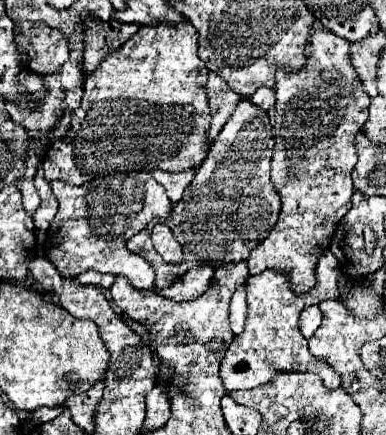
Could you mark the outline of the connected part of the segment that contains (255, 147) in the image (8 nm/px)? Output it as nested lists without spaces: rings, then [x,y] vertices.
[[[242,100],[242,102],[236,106],[236,112],[230,116],[228,124],[222,128],[222,132],[218,134],[218,138],[212,142],[210,152],[208,152],[208,158],[206,158],[206,160],[200,164],[200,168],[196,170],[196,176],[194,176],[192,184],[186,188],[186,192],[184,192],[182,200],[180,200],[180,202],[176,204],[176,208],[172,210],[172,216],[168,216],[168,220],[164,220],[164,224],[166,224],[166,226],[168,226],[168,228],[174,232],[174,236],[176,236],[178,244],[182,246],[182,252],[184,252],[182,262],[177,264],[163,264],[164,262],[161,256],[157,253],[140,253],[143,250],[151,251],[149,245],[144,245],[149,239],[146,239],[143,233],[139,234],[140,239],[138,242],[137,235],[133,236],[126,242],[126,247],[128,250],[134,253],[142,254],[142,257],[154,267],[154,270],[156,270],[156,288],[166,288],[166,286],[170,286],[170,284],[172,284],[172,282],[176,282],[176,280],[178,280],[178,278],[180,278],[180,276],[182,276],[182,274],[184,274],[188,268],[198,266],[198,264],[208,264],[208,266],[212,266],[212,268],[218,268],[218,266],[224,266],[224,264],[242,262],[242,260],[246,260],[246,258],[248,258],[250,250],[252,250],[254,246],[258,246],[258,244],[260,244],[260,242],[262,242],[262,240],[268,236],[268,232],[274,228],[274,224],[276,224],[276,220],[278,220],[278,212],[280,212],[280,198],[278,198],[278,194],[276,194],[276,190],[274,190],[274,186],[272,186],[272,182],[270,182],[270,160],[272,160],[272,150],[274,150],[274,136],[272,136],[272,126],[270,126],[270,118],[268,118],[268,114],[266,114],[264,110],[258,110],[258,108],[256,108],[252,102]]]

